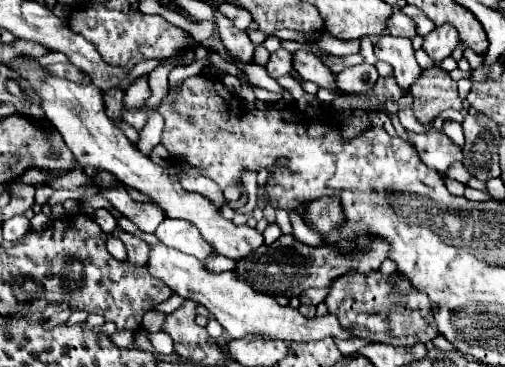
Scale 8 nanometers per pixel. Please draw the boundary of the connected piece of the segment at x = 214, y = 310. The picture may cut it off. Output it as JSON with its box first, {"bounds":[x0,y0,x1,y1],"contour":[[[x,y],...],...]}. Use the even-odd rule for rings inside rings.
{"bounds":[148,243,348,341],"contour":[[[160,243],[150,245],[148,269],[152,275],[170,285],[170,289],[184,299],[192,299],[204,305],[210,315],[226,329],[232,339],[240,339],[246,335],[262,335],[282,341],[316,341],[322,337],[342,337],[348,339],[348,331],[344,331],[334,315],[306,319],[298,313],[298,309],[282,307],[274,301],[274,297],[256,293],[248,283],[236,279],[233,271],[210,273],[194,256],[185,254],[177,249]]]}

